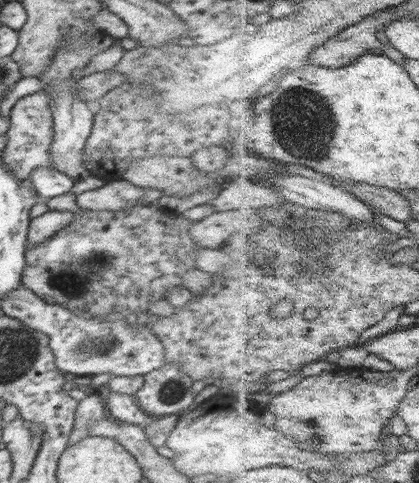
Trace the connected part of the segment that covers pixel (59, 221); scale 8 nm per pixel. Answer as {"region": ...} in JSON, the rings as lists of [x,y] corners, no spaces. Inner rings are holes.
{"region":[[[49,210],[39,217],[31,219],[28,226],[27,247],[45,242],[56,232],[70,225],[77,217],[78,214],[68,210],[55,212]]]}

